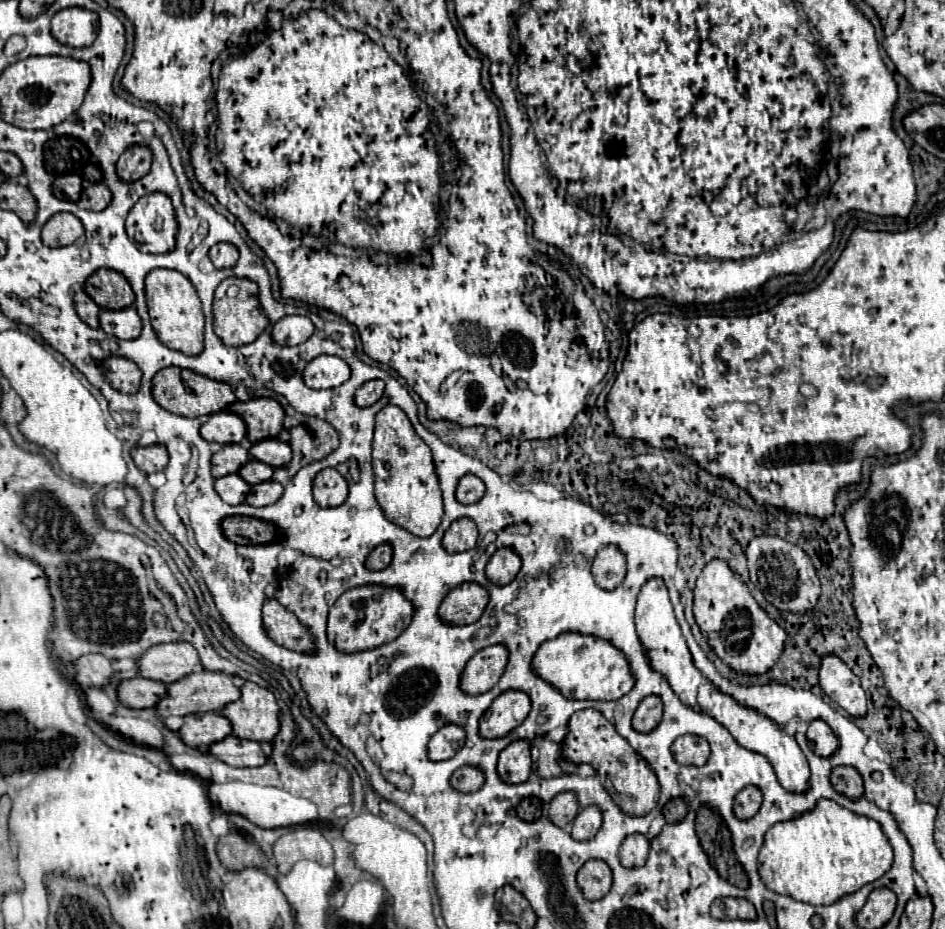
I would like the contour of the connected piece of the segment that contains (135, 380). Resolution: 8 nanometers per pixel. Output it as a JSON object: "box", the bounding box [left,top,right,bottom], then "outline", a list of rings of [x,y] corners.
{"box":[101,355,141,393],"outline":[[[111,355],[101,363],[105,379],[109,385],[121,393],[135,393],[141,383],[141,371],[137,365],[125,357]]]}

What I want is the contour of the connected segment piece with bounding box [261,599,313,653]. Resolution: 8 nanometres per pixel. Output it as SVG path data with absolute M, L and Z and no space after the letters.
M267 599L263 603L263 627L267 635L281 647L309 653L313 651L313 639L309 631L299 623L299 619L289 613L277 599Z

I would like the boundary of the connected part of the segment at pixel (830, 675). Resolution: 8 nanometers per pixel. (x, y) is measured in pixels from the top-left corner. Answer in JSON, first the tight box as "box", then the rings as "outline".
{"box":[819,657,867,717],"outline":[[[825,657],[819,671],[819,683],[823,693],[841,705],[851,717],[865,717],[867,715],[867,695],[861,689],[857,675],[839,659],[839,657]]]}

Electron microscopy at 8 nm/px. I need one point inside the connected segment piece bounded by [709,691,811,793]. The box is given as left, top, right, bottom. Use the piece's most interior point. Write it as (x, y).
(753, 731)

